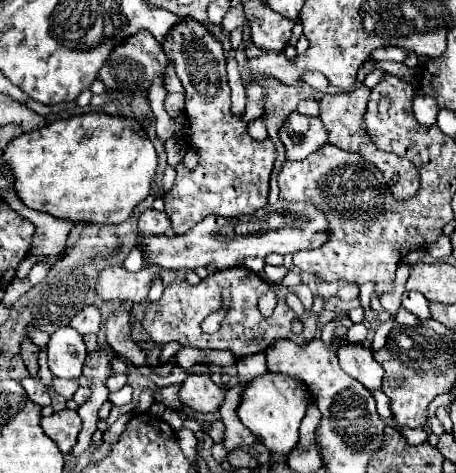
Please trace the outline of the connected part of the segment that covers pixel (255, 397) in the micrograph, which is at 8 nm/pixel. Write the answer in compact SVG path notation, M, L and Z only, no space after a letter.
M266 373L260 377L254 377L240 395L240 405L236 409L238 419L242 425L246 425L262 445L266 445L272 455L290 455L290 451L298 445L298 429L306 415L306 409L310 405L310 399L302 385L282 373Z

